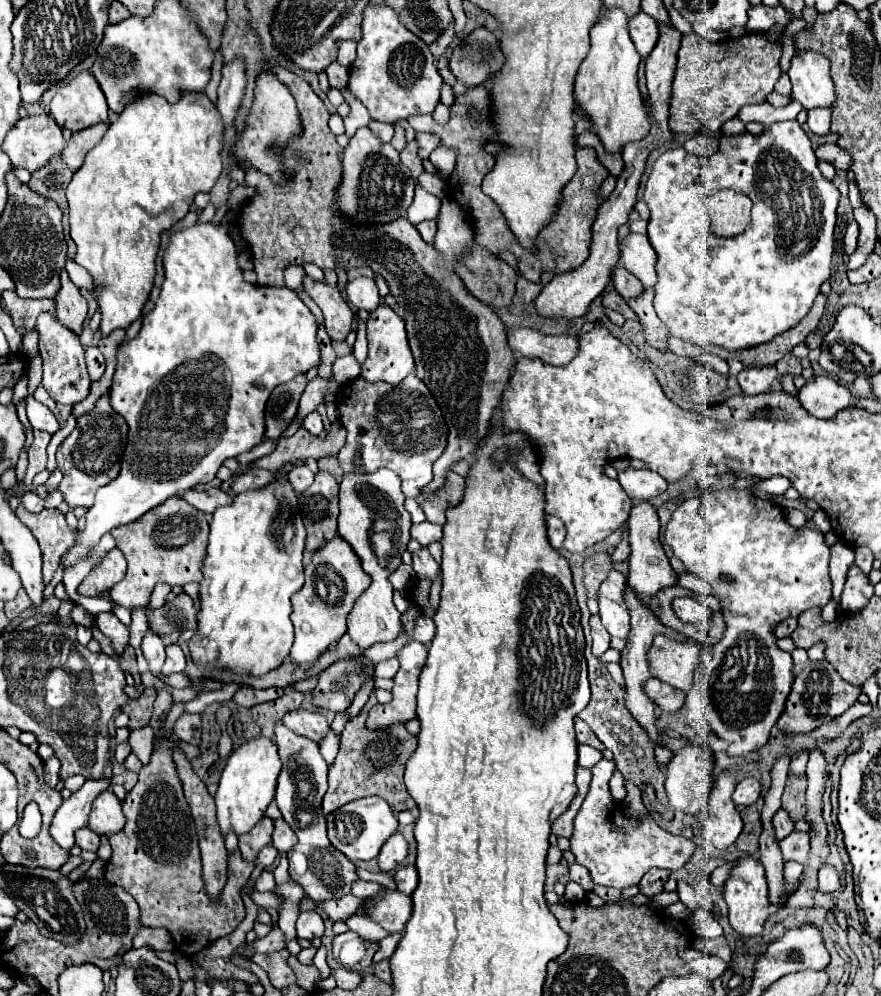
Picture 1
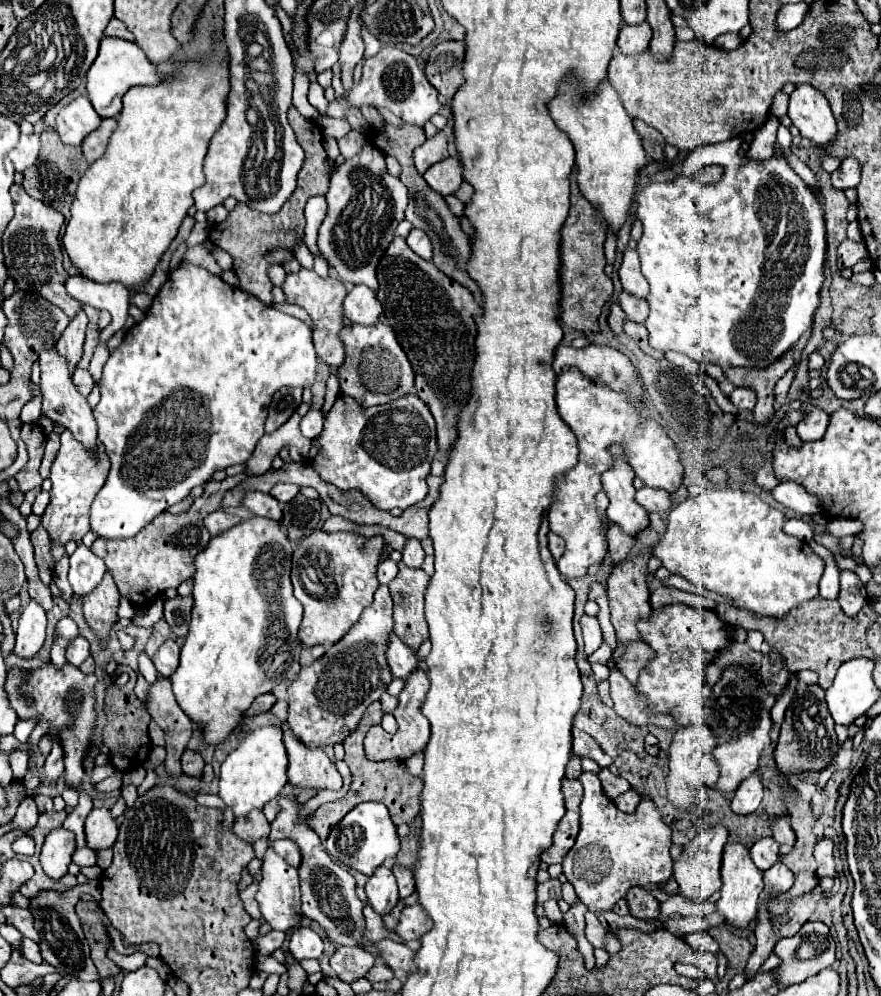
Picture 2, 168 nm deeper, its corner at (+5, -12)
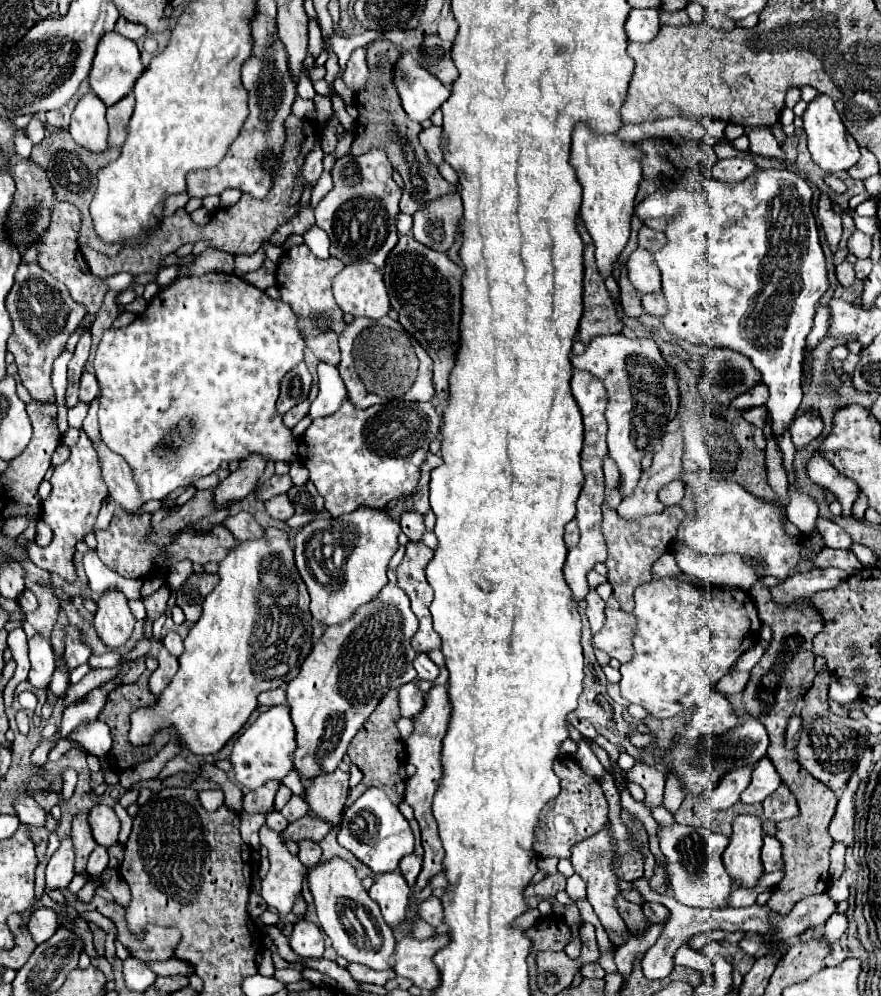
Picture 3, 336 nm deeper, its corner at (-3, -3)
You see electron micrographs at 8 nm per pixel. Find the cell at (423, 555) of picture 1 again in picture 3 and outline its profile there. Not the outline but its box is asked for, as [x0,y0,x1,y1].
[400,510,426,542]

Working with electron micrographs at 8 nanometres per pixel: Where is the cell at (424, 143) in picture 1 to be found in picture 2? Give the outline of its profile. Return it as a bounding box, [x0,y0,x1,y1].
[414,131,448,175]

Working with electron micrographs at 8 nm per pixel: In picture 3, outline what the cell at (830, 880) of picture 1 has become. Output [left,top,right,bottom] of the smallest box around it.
[830,778,860,846]

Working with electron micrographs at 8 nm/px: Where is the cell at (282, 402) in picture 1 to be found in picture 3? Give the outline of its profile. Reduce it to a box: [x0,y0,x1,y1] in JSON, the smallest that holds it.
[276,362,312,414]

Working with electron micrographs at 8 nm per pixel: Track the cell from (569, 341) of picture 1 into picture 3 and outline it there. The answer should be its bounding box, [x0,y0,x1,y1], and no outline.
[572,334,678,496]

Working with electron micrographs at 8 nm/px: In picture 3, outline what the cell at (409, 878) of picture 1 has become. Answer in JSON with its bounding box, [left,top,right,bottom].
[400,854,422,888]

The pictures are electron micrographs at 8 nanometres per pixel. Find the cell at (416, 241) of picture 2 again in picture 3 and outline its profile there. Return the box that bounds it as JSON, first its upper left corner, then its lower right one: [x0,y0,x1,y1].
[414,190,464,252]

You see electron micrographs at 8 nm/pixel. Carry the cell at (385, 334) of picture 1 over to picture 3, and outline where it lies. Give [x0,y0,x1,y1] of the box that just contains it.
[338,316,434,408]

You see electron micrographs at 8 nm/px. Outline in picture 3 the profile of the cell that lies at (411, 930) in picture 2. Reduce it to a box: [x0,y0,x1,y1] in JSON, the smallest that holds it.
[420,896,444,926]

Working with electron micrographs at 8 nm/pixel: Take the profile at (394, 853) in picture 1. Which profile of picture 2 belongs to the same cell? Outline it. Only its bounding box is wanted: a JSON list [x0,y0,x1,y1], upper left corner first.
[366,865,398,915]

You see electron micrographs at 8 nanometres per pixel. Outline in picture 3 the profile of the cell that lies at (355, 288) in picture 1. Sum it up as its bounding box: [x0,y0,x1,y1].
[332,262,390,320]

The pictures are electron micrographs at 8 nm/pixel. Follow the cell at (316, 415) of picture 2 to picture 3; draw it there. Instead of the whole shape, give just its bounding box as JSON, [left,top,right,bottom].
[310,362,346,418]

